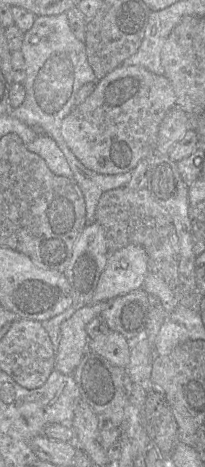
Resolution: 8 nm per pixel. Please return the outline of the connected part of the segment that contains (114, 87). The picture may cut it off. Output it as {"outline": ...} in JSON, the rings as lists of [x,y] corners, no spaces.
{"outline":[[[122,64],[95,83],[93,92],[62,121],[61,134],[77,159],[89,170],[103,175],[131,172],[143,159],[154,154],[160,124],[176,97],[169,80],[141,66]]]}

